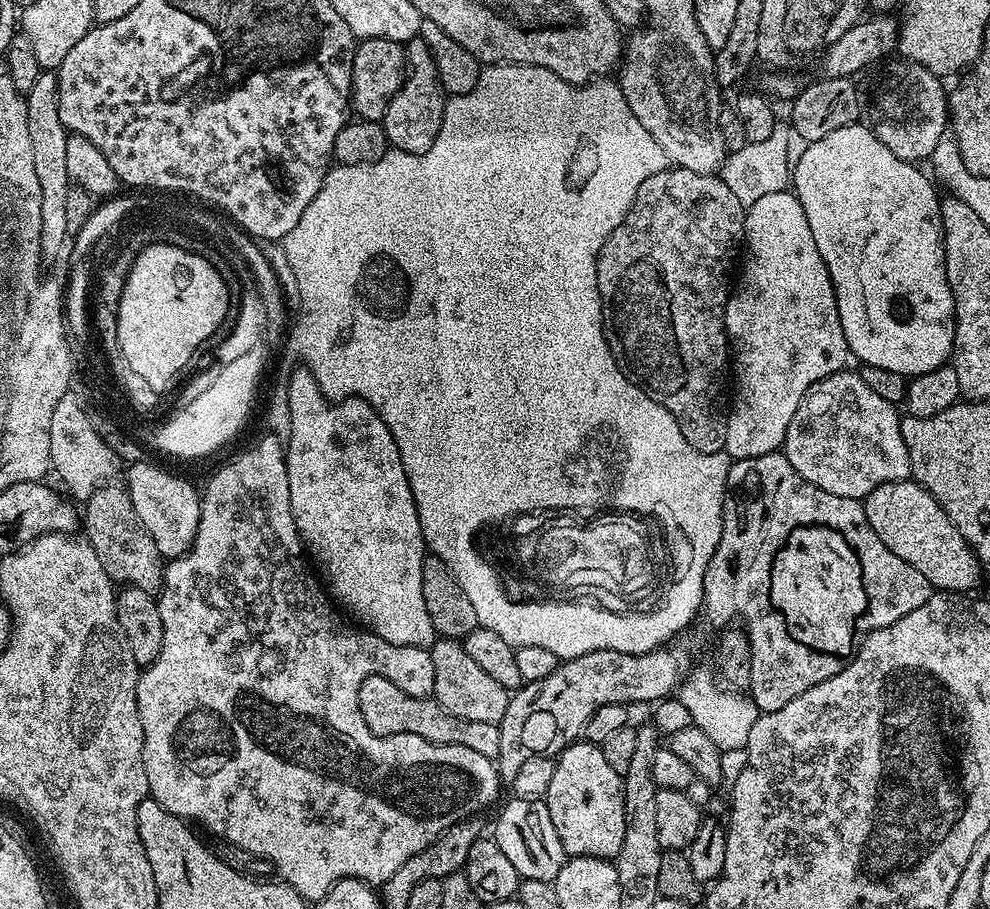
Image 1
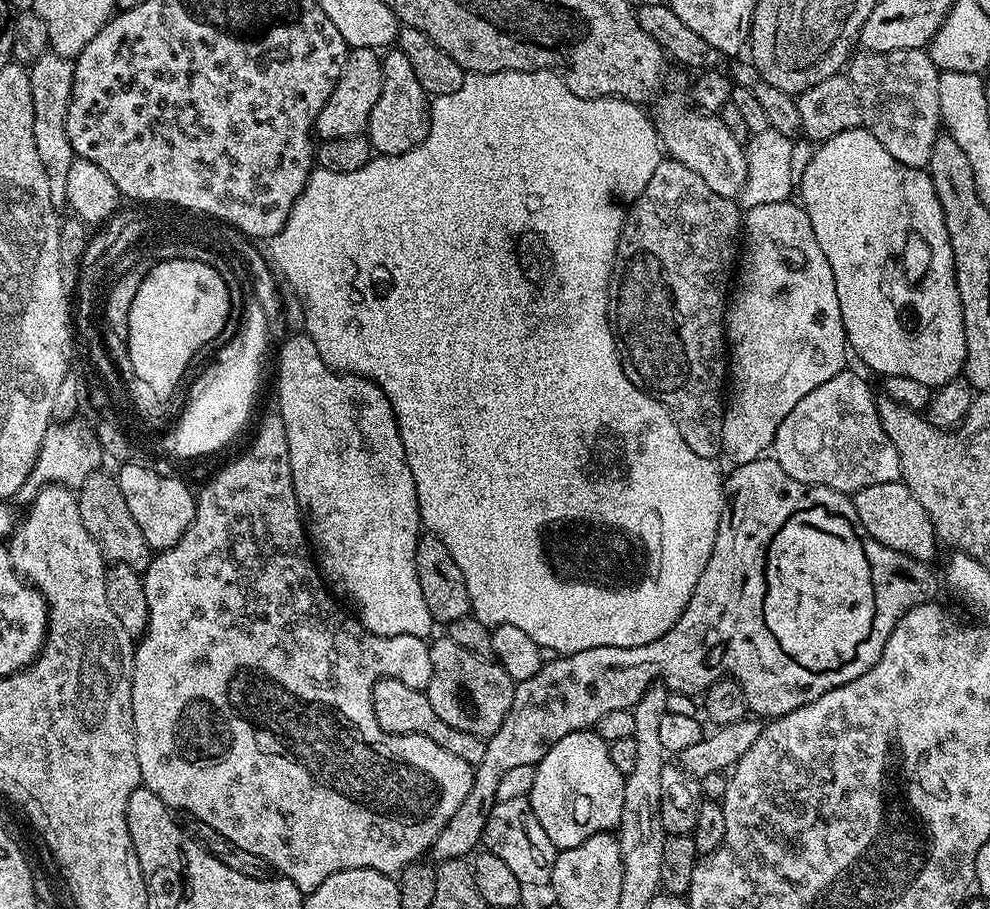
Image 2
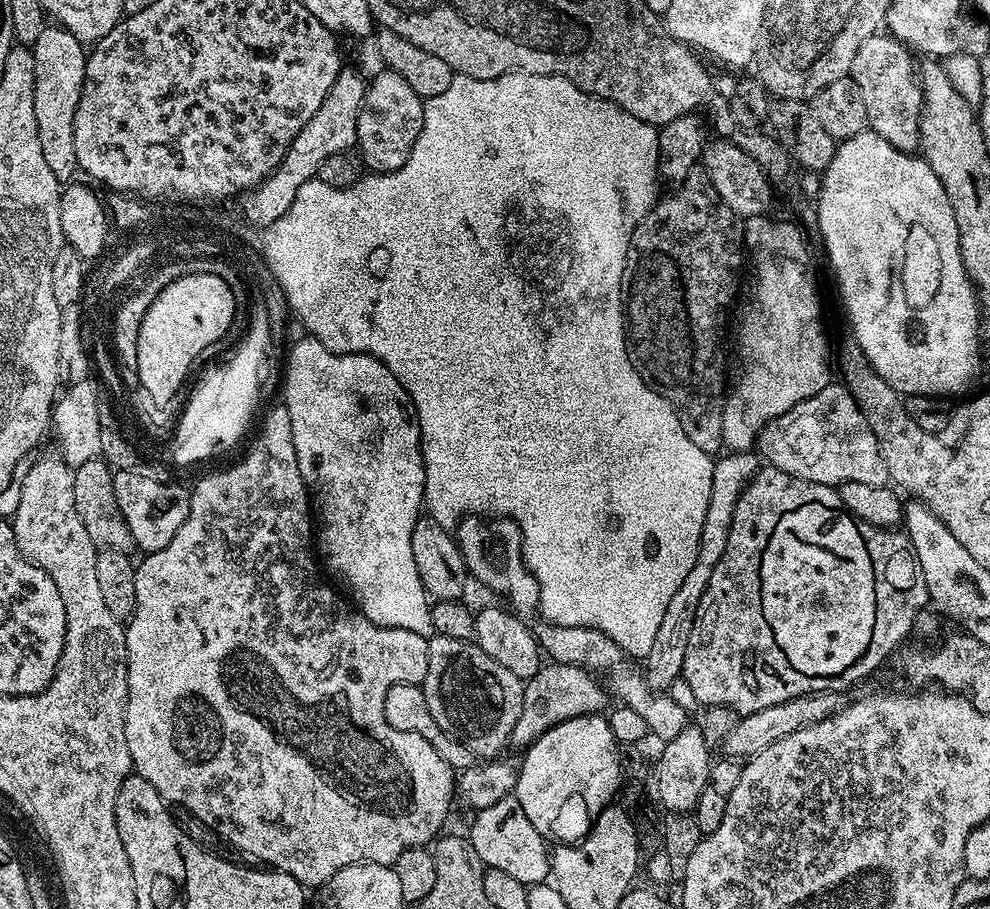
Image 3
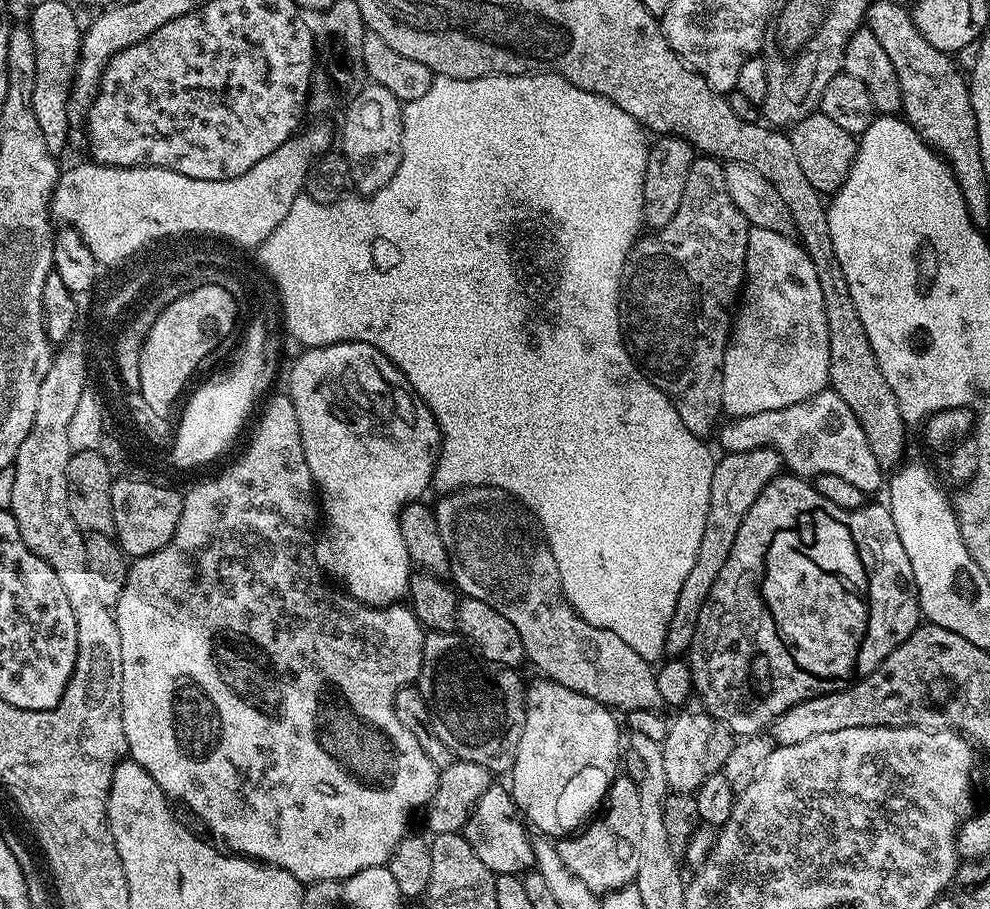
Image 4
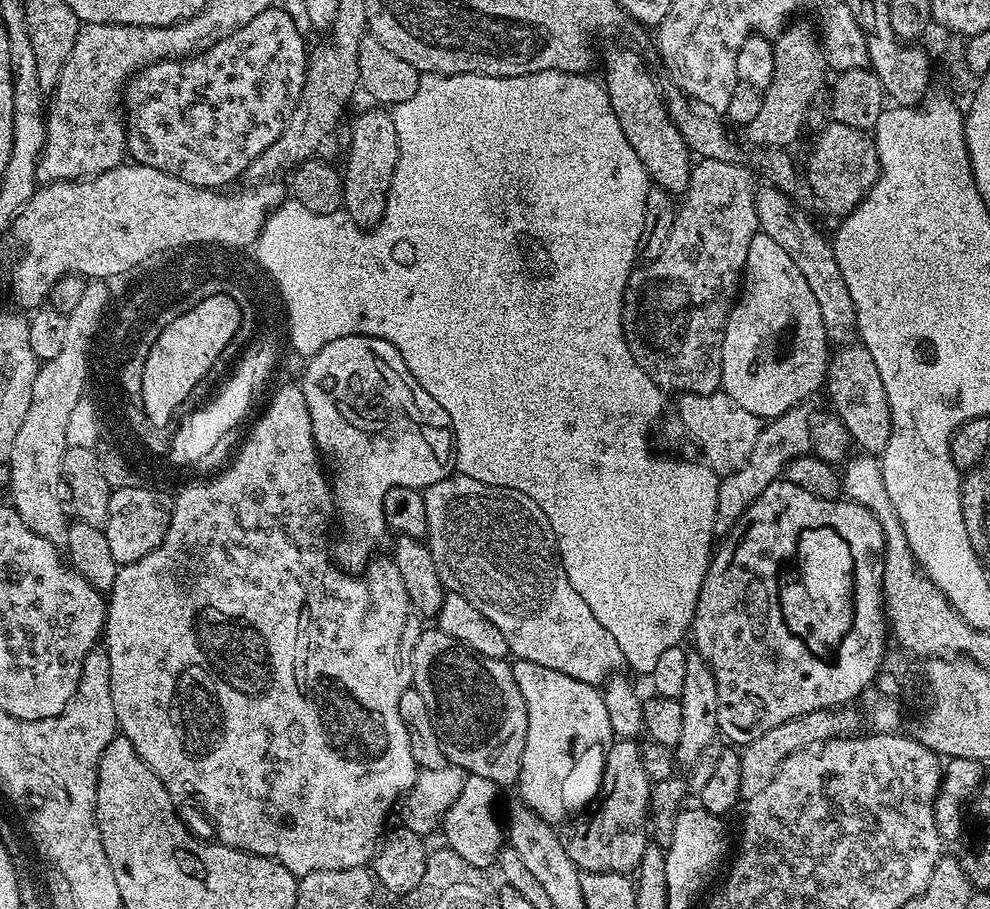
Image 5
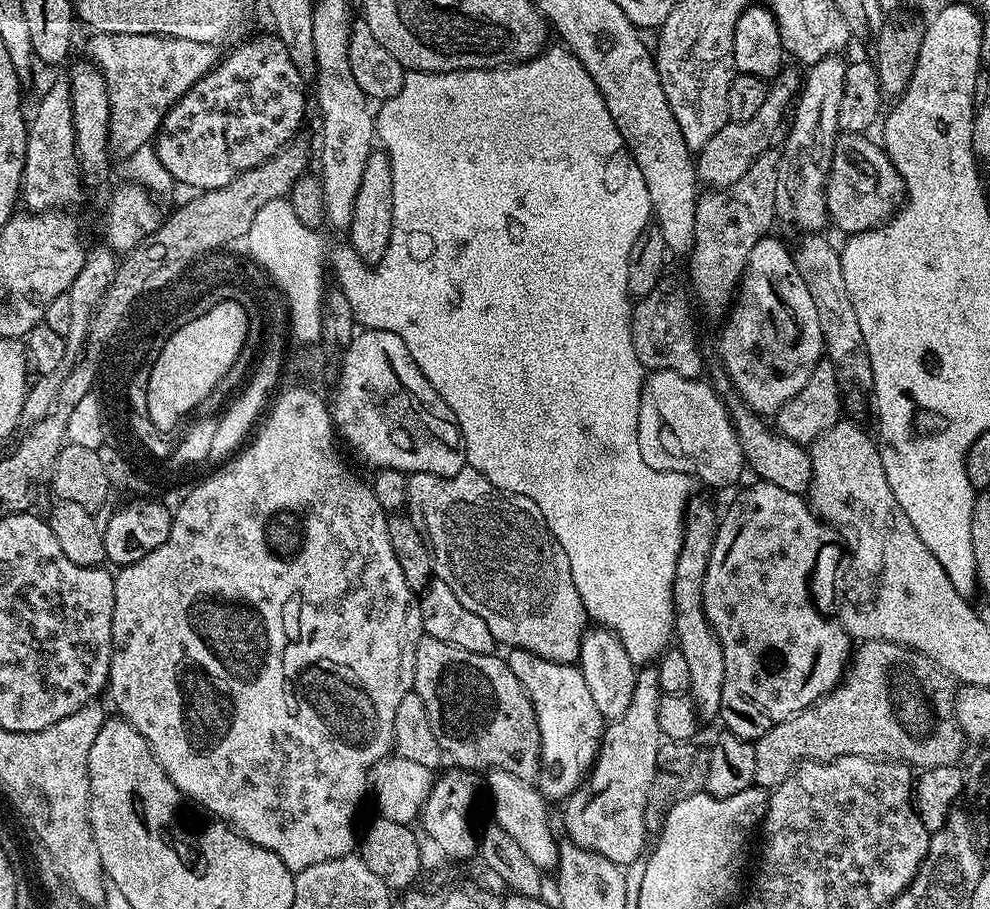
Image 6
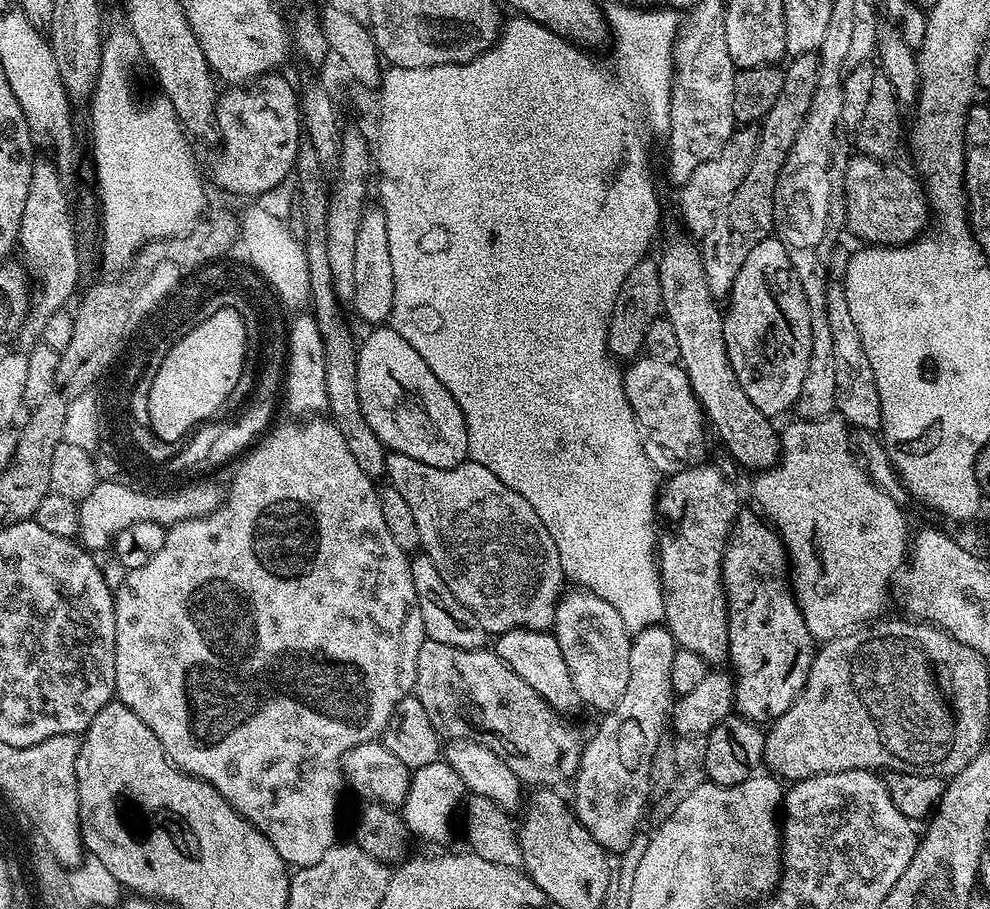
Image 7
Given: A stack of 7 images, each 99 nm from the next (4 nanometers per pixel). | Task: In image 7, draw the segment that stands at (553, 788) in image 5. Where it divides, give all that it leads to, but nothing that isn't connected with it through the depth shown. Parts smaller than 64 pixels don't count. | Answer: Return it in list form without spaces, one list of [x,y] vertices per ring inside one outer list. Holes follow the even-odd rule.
[[[512,628],[509,632],[501,632],[495,637],[494,651],[497,656],[530,686],[530,690],[538,690],[538,694],[558,714],[572,712],[581,707],[578,691],[574,688],[573,679],[566,661],[562,658],[556,637],[551,631],[535,632],[529,628]]]

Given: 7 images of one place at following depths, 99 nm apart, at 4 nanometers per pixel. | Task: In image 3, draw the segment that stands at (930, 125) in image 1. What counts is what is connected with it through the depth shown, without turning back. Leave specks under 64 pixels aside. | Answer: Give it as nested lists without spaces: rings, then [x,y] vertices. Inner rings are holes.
[[[890,34],[866,38],[858,54],[854,54],[851,78],[858,82],[858,90],[866,105],[868,128],[898,150],[915,153],[920,146],[920,115],[924,95],[918,75],[918,64],[908,45]]]

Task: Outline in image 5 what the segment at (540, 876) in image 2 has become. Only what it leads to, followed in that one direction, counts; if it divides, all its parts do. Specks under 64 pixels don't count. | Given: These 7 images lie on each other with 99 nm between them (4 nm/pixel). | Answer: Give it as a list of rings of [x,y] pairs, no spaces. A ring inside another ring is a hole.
[[[465,775],[462,794],[454,798],[454,806],[446,810],[442,821],[443,843],[454,850],[461,858],[466,858],[470,866],[475,868],[491,869],[500,859],[500,849],[505,847],[506,832],[496,821],[496,812],[492,807],[496,804],[498,785],[490,782],[490,778]]]

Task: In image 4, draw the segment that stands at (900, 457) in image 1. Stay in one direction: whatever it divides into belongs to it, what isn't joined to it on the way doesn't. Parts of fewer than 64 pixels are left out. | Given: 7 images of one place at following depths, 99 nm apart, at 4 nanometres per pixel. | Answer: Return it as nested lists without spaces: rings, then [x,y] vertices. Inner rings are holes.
[[[831,390],[794,402],[794,406],[782,410],[762,410],[762,414],[738,416],[727,422],[729,424],[725,423],[718,432],[725,453],[772,448],[780,455],[783,467],[789,473],[801,478],[838,474],[838,478],[846,478],[846,482],[858,486],[865,494],[872,494],[879,488],[881,491],[885,483],[885,469],[880,467],[878,458],[874,458],[870,442],[866,442],[866,430],[858,426],[854,410]]]

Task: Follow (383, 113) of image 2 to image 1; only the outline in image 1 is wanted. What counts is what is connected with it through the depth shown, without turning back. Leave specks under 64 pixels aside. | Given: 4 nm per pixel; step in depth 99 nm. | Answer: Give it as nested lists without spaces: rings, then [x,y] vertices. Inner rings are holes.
[[[419,38],[407,41],[404,84],[388,100],[382,121],[389,145],[397,152],[410,154],[430,150],[442,126],[445,103],[446,93],[441,87],[433,55],[426,42]]]

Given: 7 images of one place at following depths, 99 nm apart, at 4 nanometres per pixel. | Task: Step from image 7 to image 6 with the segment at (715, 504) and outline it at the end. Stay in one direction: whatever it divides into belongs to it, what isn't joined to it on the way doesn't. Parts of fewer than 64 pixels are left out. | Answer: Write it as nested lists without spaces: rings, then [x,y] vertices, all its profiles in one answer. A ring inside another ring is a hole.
[[[693,498],[688,501],[688,511],[684,513],[684,541],[678,554],[672,583],[672,605],[674,606],[674,644],[682,650],[690,670],[690,690],[692,705],[696,707],[701,721],[716,720],[722,706],[722,682],[726,678],[726,658],[722,658],[722,646],[704,613],[704,579],[710,562],[710,554],[716,537],[718,512],[704,500]]]

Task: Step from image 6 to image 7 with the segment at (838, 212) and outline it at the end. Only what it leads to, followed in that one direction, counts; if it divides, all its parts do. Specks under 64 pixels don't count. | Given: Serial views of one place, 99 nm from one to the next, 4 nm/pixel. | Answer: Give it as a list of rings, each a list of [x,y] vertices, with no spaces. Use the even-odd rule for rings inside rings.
[[[863,154],[849,159],[844,188],[847,208],[845,229],[861,243],[881,247],[908,244],[930,224],[930,205],[923,185],[911,171],[908,173],[895,164],[871,159]]]

